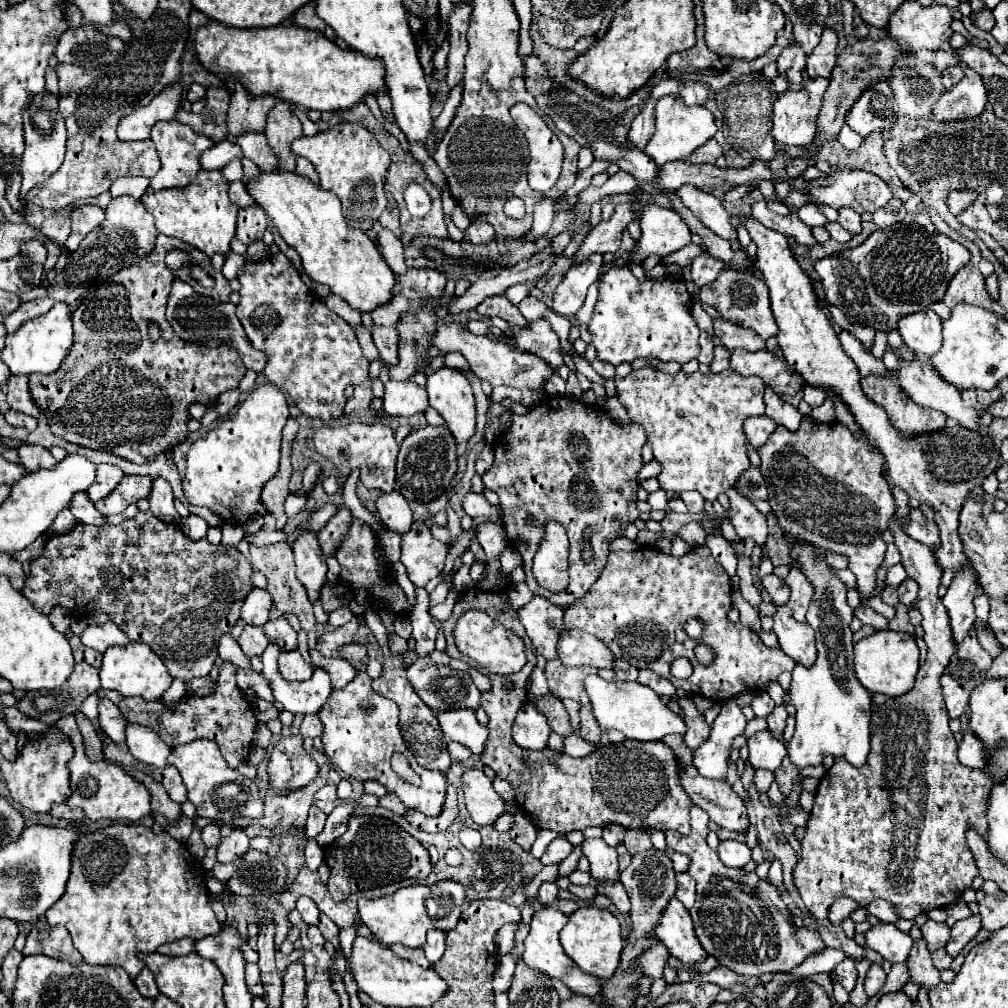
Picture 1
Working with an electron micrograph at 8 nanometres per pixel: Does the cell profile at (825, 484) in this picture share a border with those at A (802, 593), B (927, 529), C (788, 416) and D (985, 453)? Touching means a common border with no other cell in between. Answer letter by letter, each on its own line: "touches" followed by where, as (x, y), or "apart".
A: apart
B: apart
C: touches (789, 429)
D: touches (875, 447)

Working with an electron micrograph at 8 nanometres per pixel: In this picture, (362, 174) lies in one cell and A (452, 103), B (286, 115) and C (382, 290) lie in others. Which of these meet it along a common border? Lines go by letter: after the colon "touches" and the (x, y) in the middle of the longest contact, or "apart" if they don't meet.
A: apart
B: touches (291, 145)
C: touches (341, 208)

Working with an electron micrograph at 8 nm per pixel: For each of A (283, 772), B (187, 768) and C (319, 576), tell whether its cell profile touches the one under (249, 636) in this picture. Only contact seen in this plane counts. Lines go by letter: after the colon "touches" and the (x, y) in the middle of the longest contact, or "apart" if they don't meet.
A: apart
B: apart
C: apart

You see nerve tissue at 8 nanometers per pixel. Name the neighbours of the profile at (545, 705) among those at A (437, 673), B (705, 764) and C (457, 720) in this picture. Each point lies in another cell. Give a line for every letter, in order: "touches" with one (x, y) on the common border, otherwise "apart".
A: apart
B: apart
C: apart

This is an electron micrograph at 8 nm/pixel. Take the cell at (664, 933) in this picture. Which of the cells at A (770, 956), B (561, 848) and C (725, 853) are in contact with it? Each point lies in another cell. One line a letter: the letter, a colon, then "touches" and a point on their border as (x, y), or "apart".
A: touches (696, 934)
B: apart
C: apart

